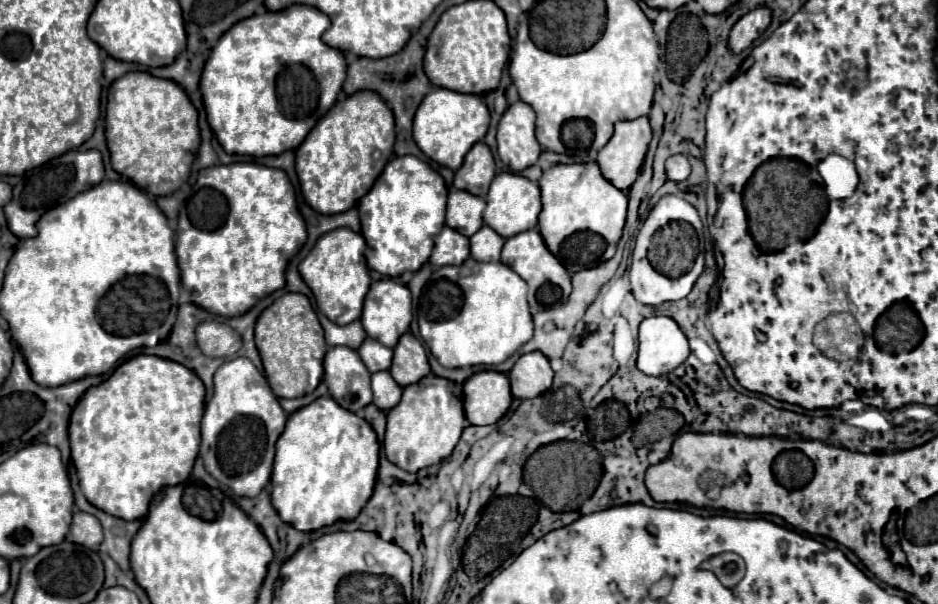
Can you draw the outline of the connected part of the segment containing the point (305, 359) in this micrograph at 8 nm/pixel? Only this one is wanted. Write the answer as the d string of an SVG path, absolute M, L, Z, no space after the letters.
M285 293L263 311L255 325L255 345L259 349L267 381L277 397L303 397L323 379L327 343L323 327L305 295Z

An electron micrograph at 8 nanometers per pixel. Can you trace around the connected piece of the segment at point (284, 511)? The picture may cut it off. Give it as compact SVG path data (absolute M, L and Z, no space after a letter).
M319 397L295 411L277 441L271 503L299 531L317 531L339 519L355 519L373 493L379 441L373 427L359 415L345 411L333 397Z

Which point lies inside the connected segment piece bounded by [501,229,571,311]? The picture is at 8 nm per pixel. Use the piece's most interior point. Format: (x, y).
(549, 283)

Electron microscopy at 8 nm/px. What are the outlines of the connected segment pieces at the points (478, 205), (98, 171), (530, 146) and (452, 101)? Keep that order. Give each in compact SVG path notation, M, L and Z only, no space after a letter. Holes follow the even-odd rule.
M451 189L447 199L447 225L465 237L471 237L483 227L485 201L467 191Z
M97 149L89 151L67 151L61 157L51 159L49 163L31 169L23 175L23 179L13 187L13 199L3 207L5 217L7 217L7 227L13 229L13 235L27 239L37 235L37 221L41 215L65 201L69 201L73 195L87 191L89 187L95 187L101 183L105 177L103 169L103 159ZM13 223L13 227L11 227Z
M517 101L509 105L497 127L497 153L513 171L523 171L541 155L541 145L535 139L535 111Z
M435 89L429 95L425 95L425 99L421 101L417 113L415 113L415 121L413 121L413 139L417 143L417 147L435 163L439 163L441 167L449 167L453 171L457 171L467 155L467 151L477 143L483 141L485 133L489 129L489 109L487 105L481 101L481 97L477 95L463 95L463 93L455 93L449 89Z

